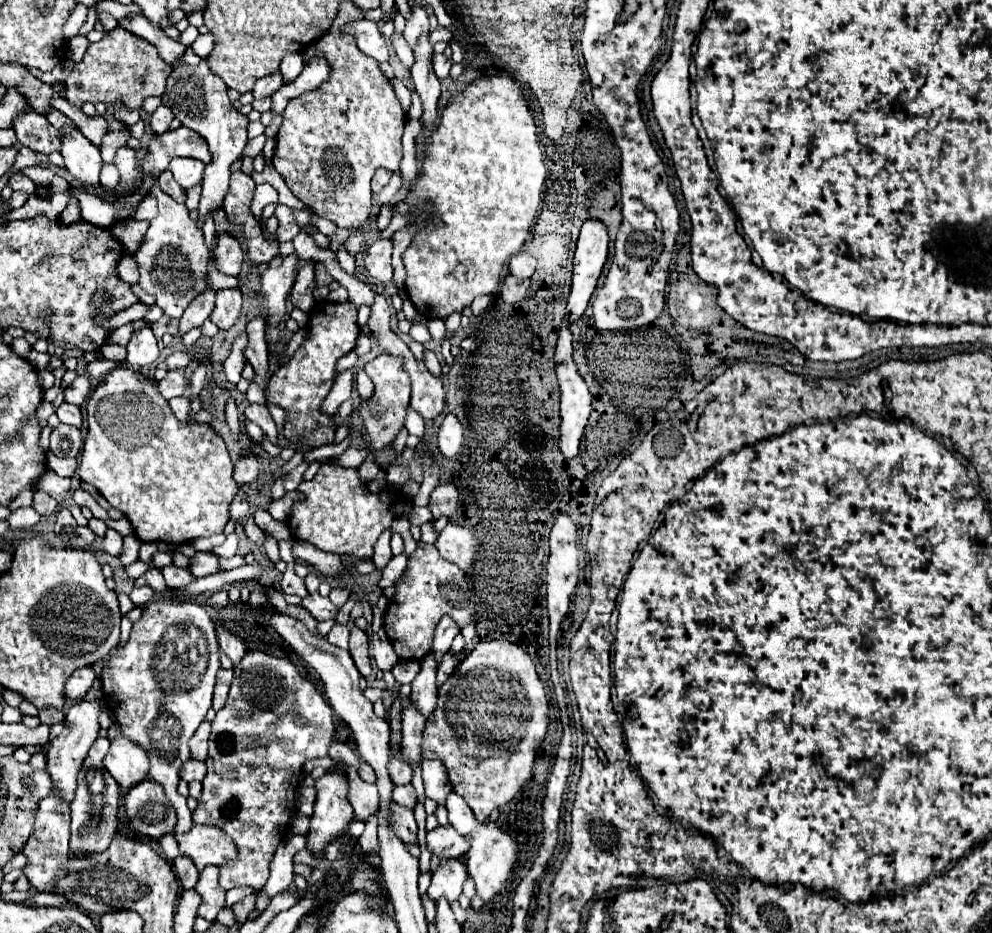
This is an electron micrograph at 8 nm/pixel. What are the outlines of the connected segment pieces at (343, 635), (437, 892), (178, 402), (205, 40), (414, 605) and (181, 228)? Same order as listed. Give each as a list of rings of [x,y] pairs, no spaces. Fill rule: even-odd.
[[[333,625],[333,629],[327,635],[327,641],[337,645],[339,649],[347,649],[347,643],[349,643],[349,629],[347,629],[347,625]]]
[[[449,859],[445,865],[433,871],[427,893],[433,901],[437,901],[439,897],[447,897],[449,901],[455,901],[461,895],[463,883],[465,883],[465,867],[457,859]]]
[[[174,397],[168,402],[175,416],[180,419],[180,423],[182,425],[187,424],[187,419],[189,420],[188,413],[191,409],[189,399],[185,397]]]
[[[207,33],[207,35],[199,35],[193,43],[193,51],[195,55],[199,55],[201,59],[205,59],[211,51],[213,51],[213,35]]]
[[[418,543],[415,553],[408,558],[405,581],[397,585],[397,593],[387,607],[385,631],[399,659],[423,659],[429,653],[433,631],[443,615],[457,621],[459,627],[477,623],[481,607],[471,601],[469,577],[455,565],[437,553],[435,545]],[[419,559],[419,561],[417,561]]]
[[[155,181],[151,193],[157,197],[159,215],[151,221],[151,227],[145,235],[145,241],[133,255],[139,261],[139,285],[157,297],[157,305],[163,309],[165,315],[179,319],[185,307],[197,297],[199,293],[207,291],[207,259],[209,247],[203,241],[201,227],[197,221],[189,217],[189,209],[177,201],[173,201],[167,193],[161,191],[159,183]]]

